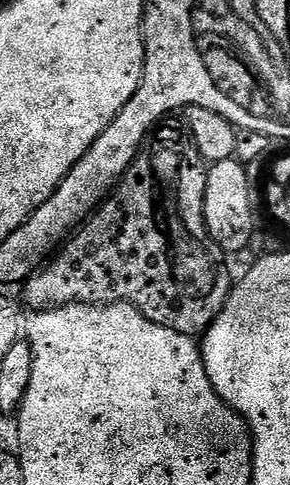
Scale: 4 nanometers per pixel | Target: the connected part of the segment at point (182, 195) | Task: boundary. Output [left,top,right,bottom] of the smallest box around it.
[23,119,231,338]

